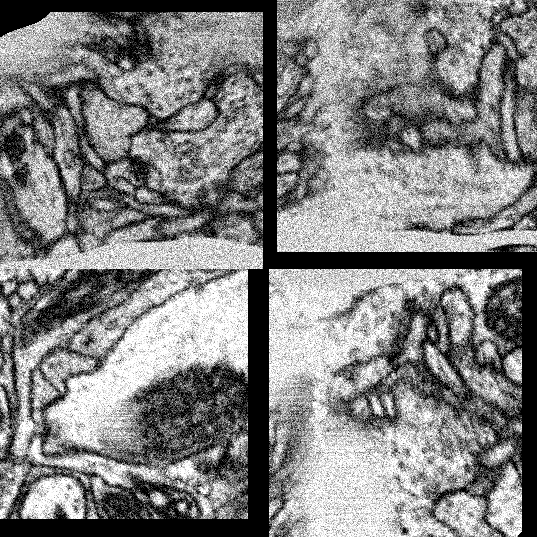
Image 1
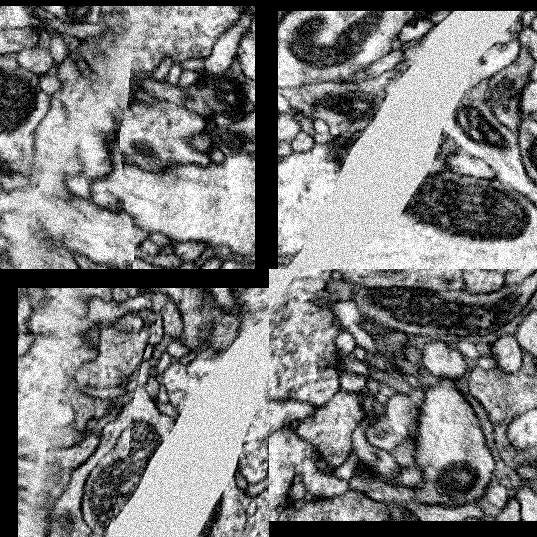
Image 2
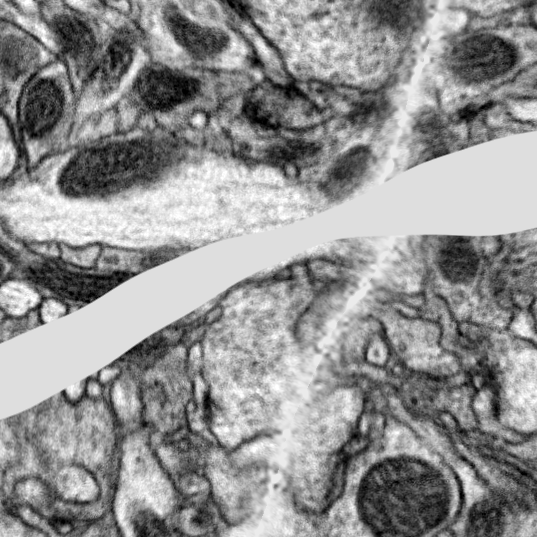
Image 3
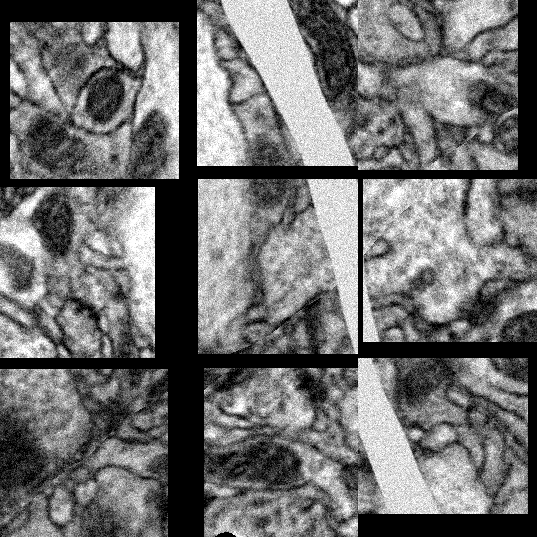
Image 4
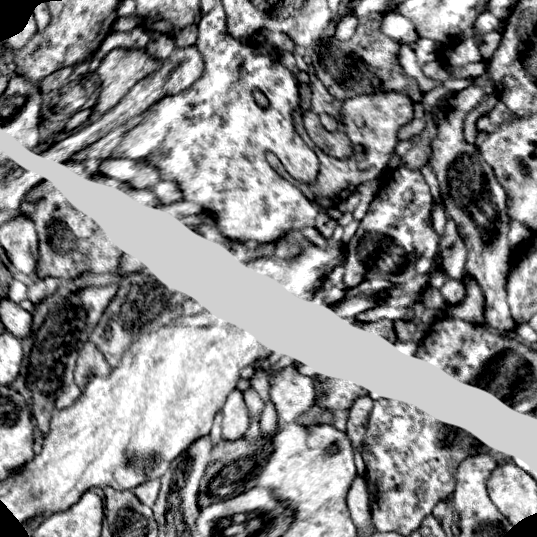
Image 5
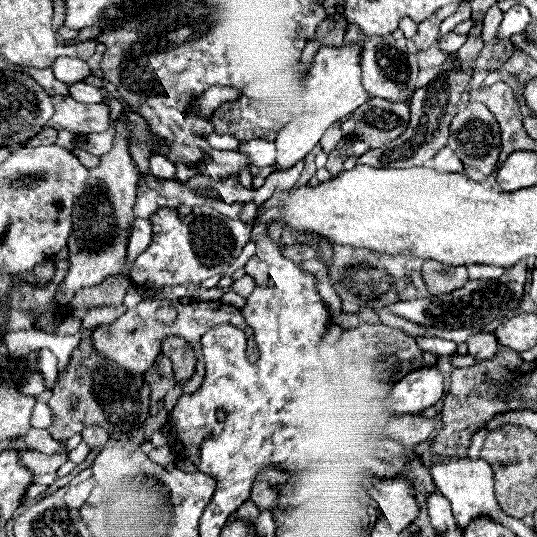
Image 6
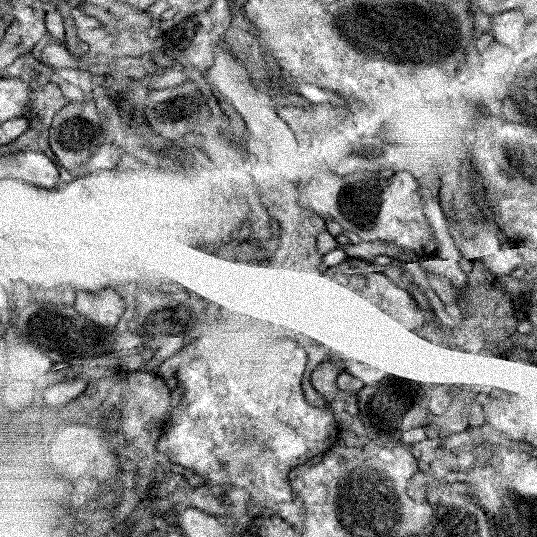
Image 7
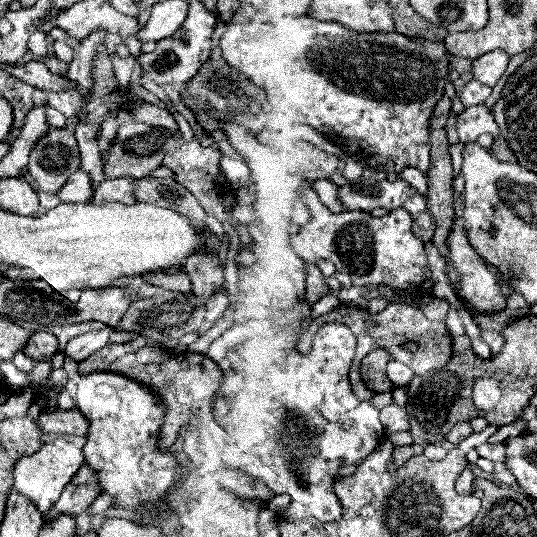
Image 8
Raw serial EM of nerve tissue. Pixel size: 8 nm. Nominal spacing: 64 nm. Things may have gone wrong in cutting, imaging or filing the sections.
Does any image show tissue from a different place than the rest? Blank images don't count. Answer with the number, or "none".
none

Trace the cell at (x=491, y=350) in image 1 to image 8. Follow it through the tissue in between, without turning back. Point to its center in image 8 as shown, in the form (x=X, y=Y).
(x=474, y=93)

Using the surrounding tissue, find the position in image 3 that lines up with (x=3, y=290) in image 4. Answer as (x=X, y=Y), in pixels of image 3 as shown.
(x=223, y=25)

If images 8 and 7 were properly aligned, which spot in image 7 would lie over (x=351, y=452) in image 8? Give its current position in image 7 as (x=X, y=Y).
(x=305, y=453)

